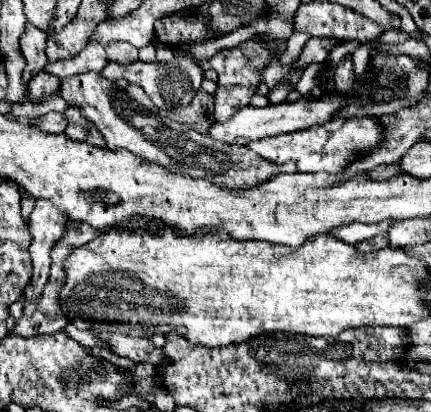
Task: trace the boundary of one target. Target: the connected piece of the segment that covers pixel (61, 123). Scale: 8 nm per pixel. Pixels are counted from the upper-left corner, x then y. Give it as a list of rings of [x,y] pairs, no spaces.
[[[48,112],[46,116],[36,118],[32,124],[34,124],[34,126],[38,126],[40,130],[44,130],[44,132],[58,134],[58,132],[64,132],[64,130],[66,130],[68,120],[66,120],[66,116],[64,116],[62,112]]]

